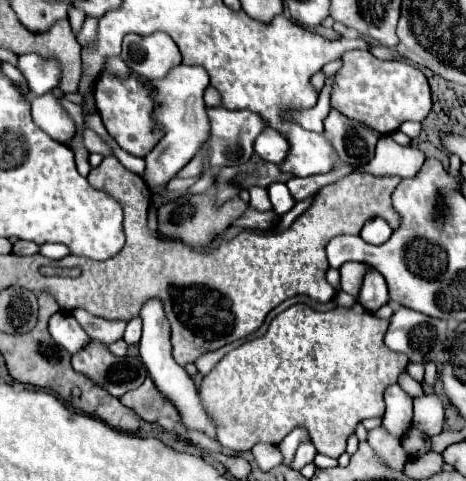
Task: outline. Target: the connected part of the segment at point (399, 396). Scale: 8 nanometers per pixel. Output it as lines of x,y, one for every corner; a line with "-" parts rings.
393,384
387,388
385,392
385,418
383,418
383,426
395,434
395,436
403,436
409,426
411,426
411,418
413,418
413,400
407,392
403,392
403,388
399,384

